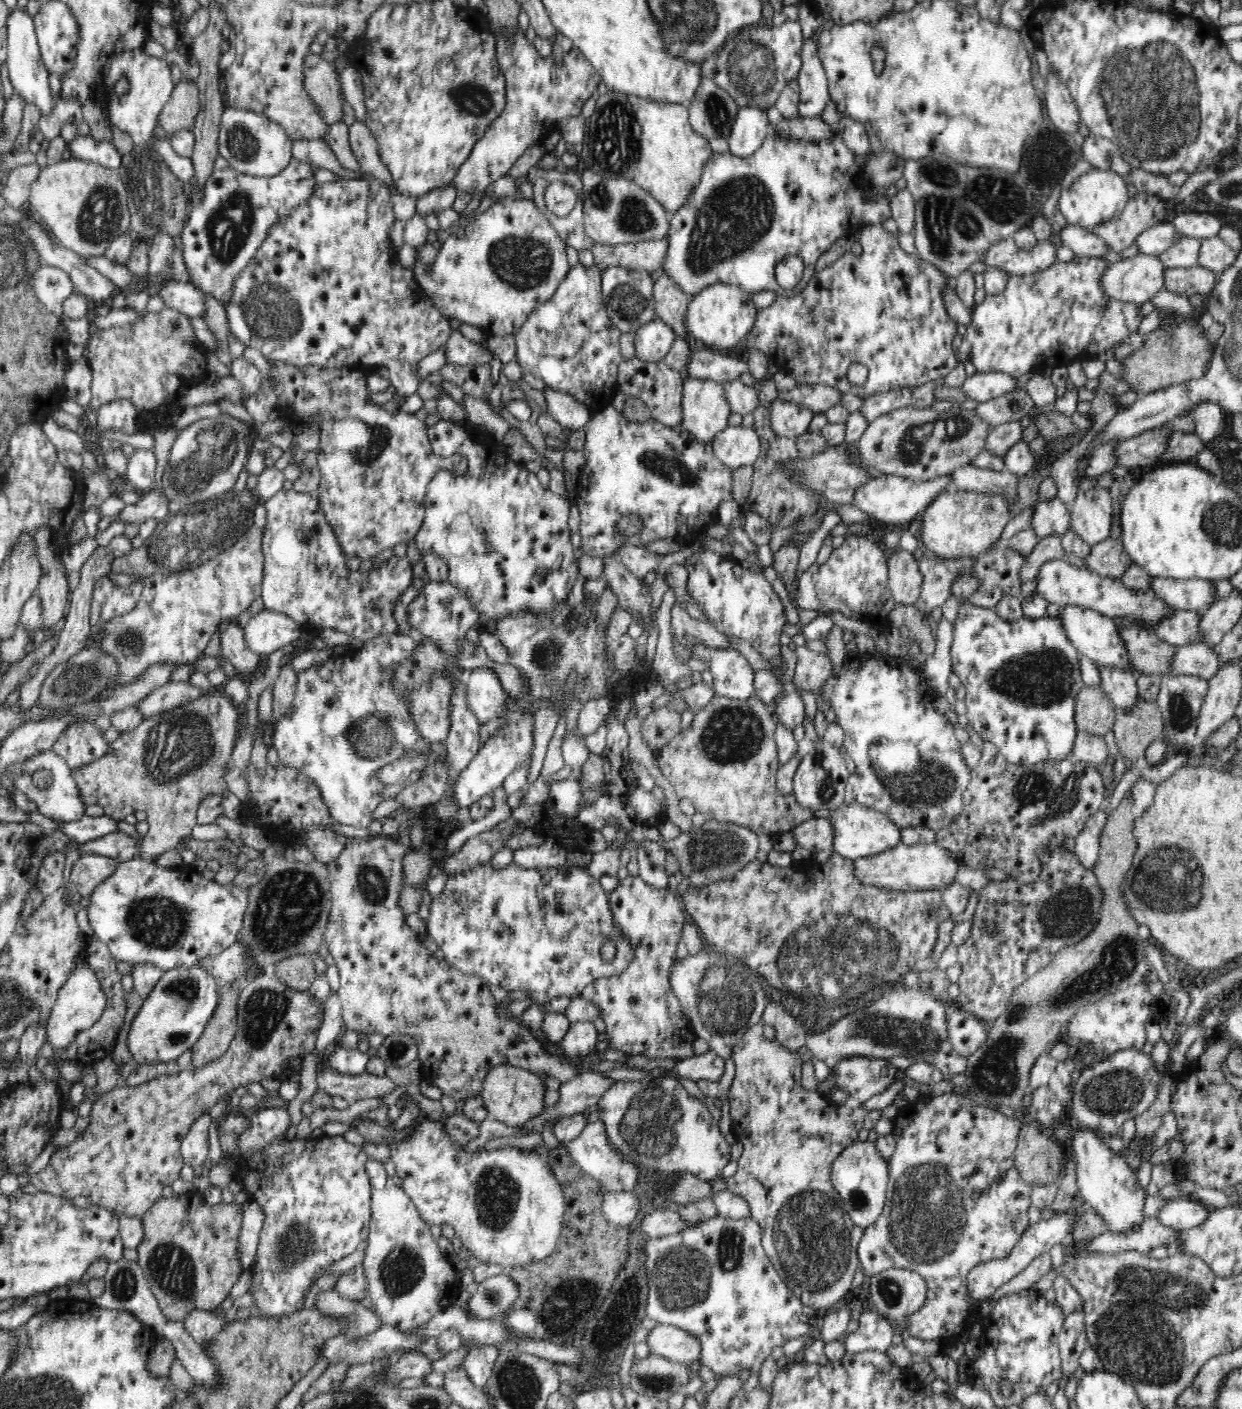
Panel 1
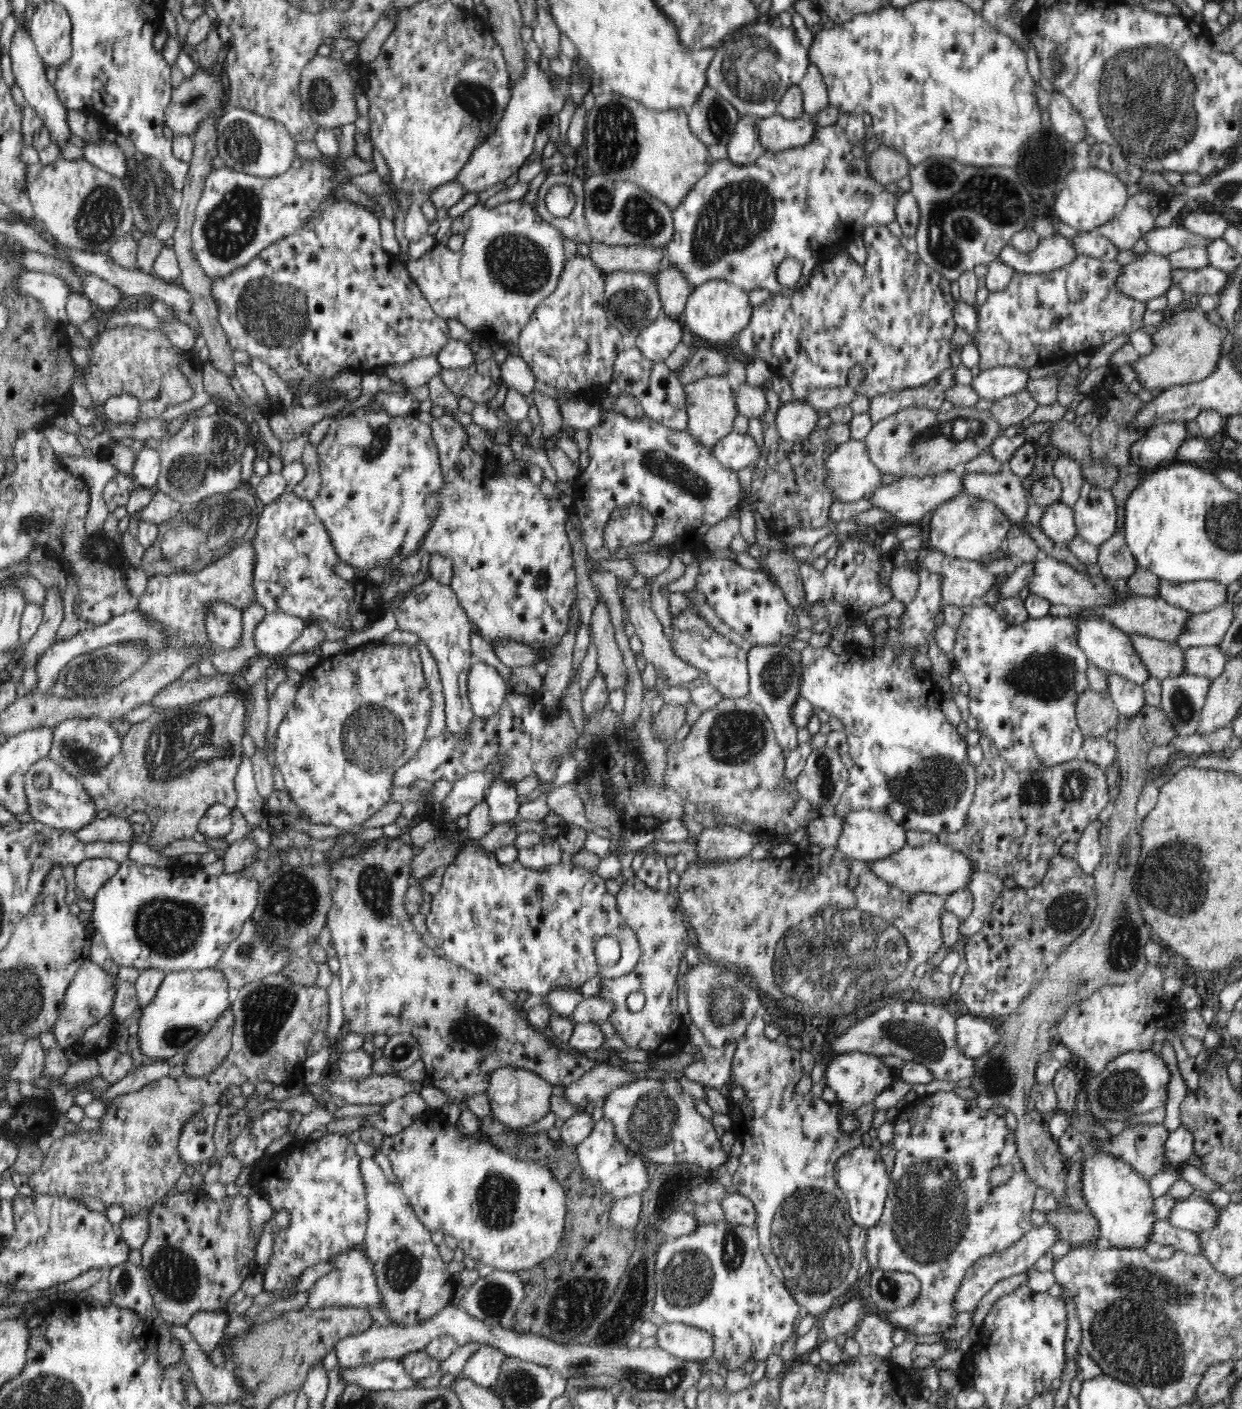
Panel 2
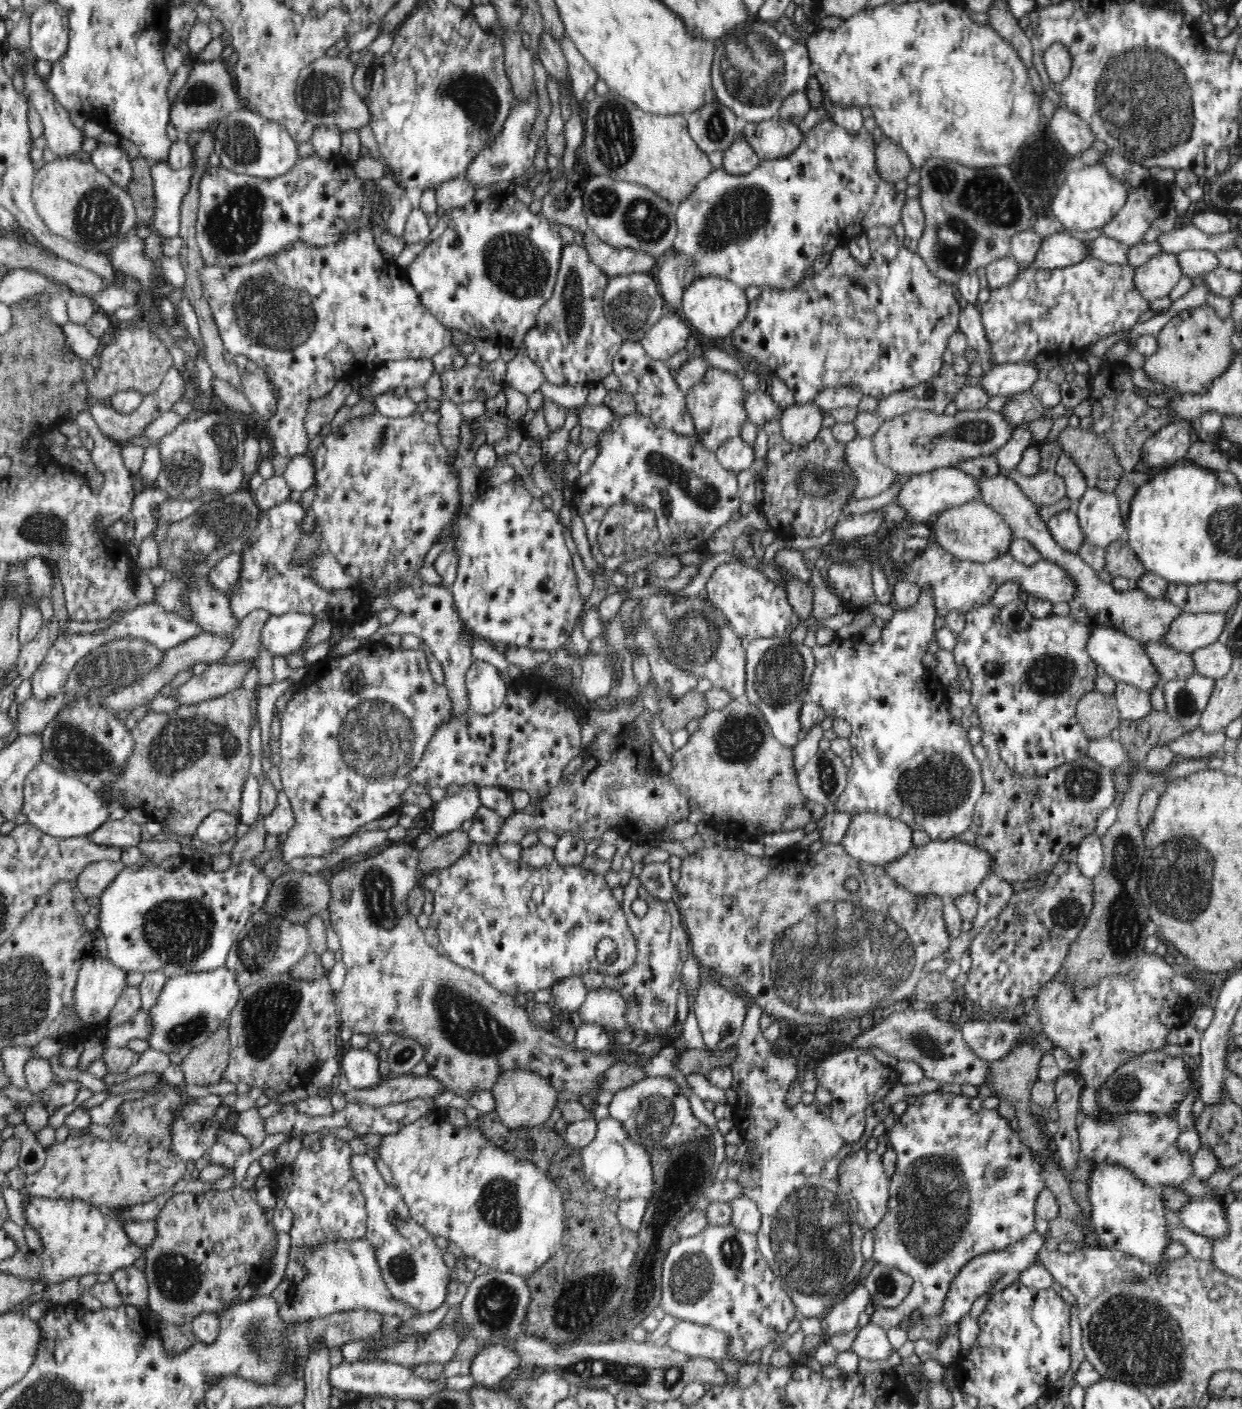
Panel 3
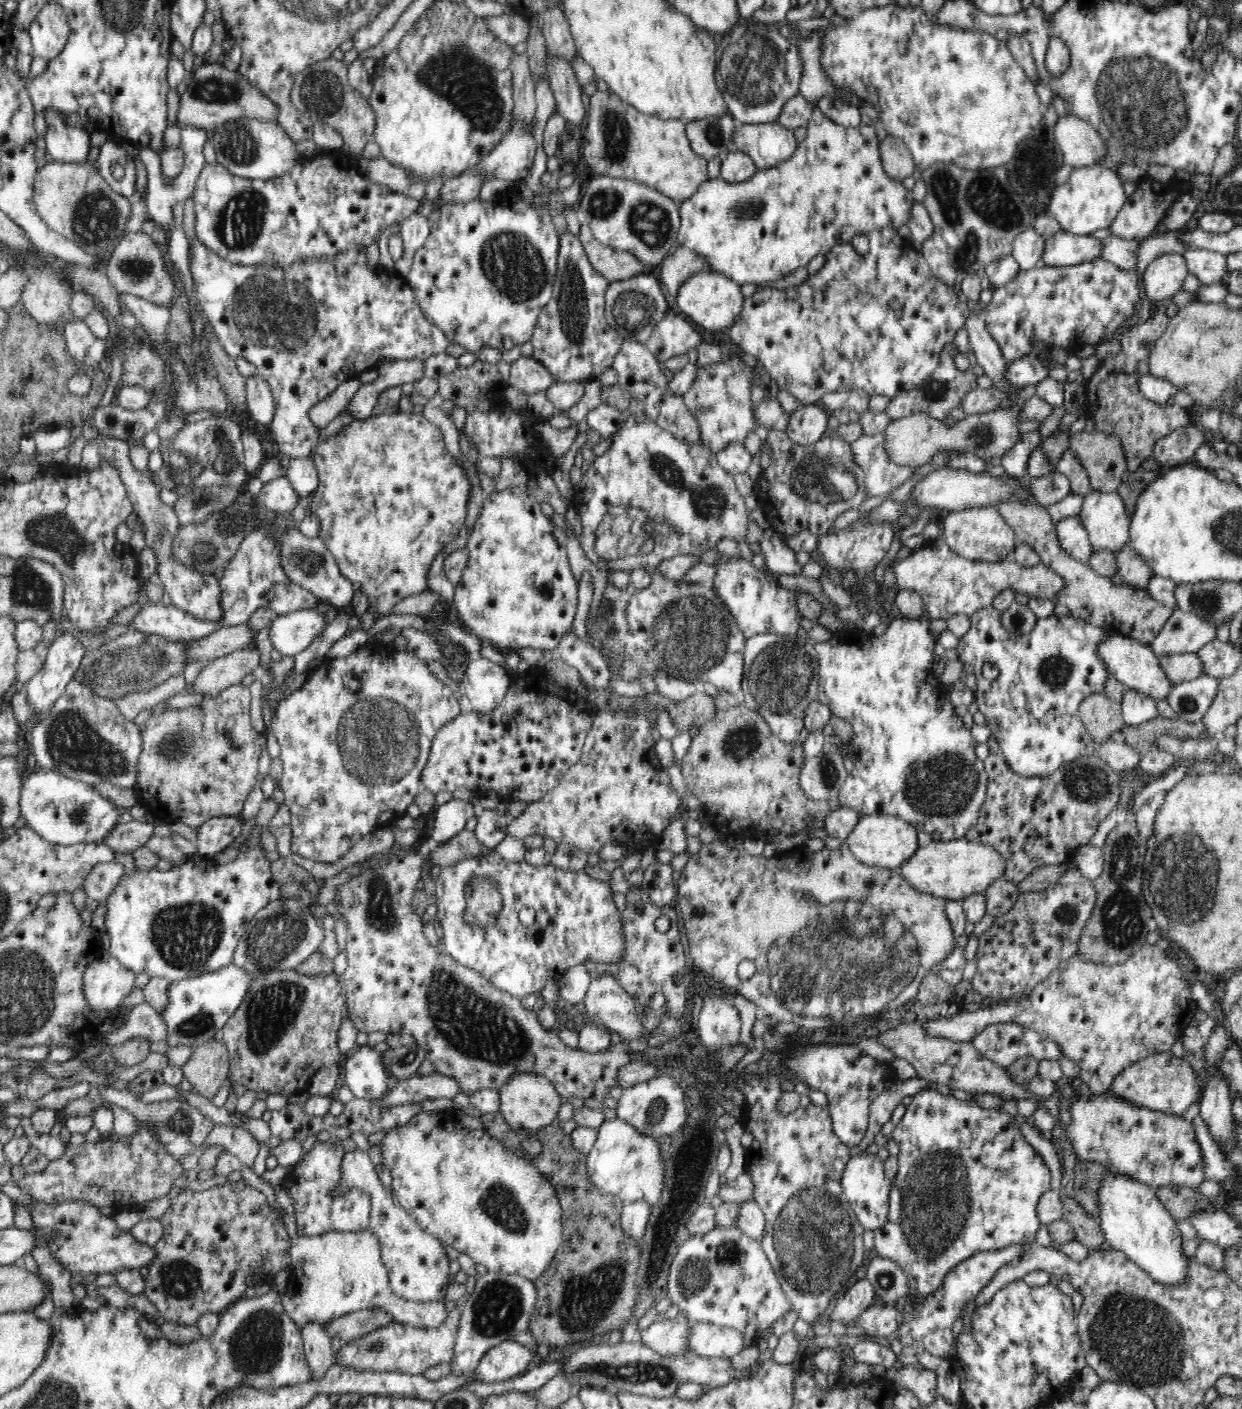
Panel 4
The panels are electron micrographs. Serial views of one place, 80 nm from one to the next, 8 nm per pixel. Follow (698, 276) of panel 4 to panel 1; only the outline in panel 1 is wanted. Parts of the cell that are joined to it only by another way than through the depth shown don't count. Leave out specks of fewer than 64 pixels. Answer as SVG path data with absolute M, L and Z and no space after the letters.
M714 283L690 298L685 327L691 340L702 340L710 349L719 351L723 348L734 348L748 336L757 312L752 294L746 294L730 283Z

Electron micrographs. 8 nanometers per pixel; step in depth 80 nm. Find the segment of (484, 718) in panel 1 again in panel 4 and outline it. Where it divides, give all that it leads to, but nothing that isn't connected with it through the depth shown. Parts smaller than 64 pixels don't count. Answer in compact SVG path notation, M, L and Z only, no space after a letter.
M482 656L470 660L460 683L465 707L476 713L492 712L504 700L512 681L502 665Z

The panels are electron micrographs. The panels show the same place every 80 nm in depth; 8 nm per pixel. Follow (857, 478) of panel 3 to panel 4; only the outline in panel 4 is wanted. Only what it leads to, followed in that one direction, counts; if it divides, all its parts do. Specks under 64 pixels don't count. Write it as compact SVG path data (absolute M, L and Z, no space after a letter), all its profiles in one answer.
M884 432L863 434L851 442L850 447L854 461L864 470L866 496L884 496L914 474L914 467L898 465L888 457L884 449Z

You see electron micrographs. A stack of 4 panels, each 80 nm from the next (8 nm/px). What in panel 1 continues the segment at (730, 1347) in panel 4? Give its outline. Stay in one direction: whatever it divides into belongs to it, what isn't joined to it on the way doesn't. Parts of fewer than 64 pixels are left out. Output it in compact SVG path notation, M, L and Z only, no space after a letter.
M657 1325L646 1335L644 1343L650 1353L656 1353L666 1360L680 1364L691 1364L700 1356L700 1340L688 1332L672 1325Z

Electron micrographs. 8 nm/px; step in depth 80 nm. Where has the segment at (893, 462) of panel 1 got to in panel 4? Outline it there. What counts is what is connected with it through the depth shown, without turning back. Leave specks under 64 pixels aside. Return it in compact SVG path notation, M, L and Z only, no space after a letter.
M998 408L984 414L968 414L953 427L948 427L944 420L936 420L925 412L918 412L912 416L892 420L888 424L888 428L883 431L884 449L894 463L914 468L928 464L939 450L945 450L948 455L954 451L968 451L989 460L994 456L1002 456L1018 442L1018 423L1014 408Z

